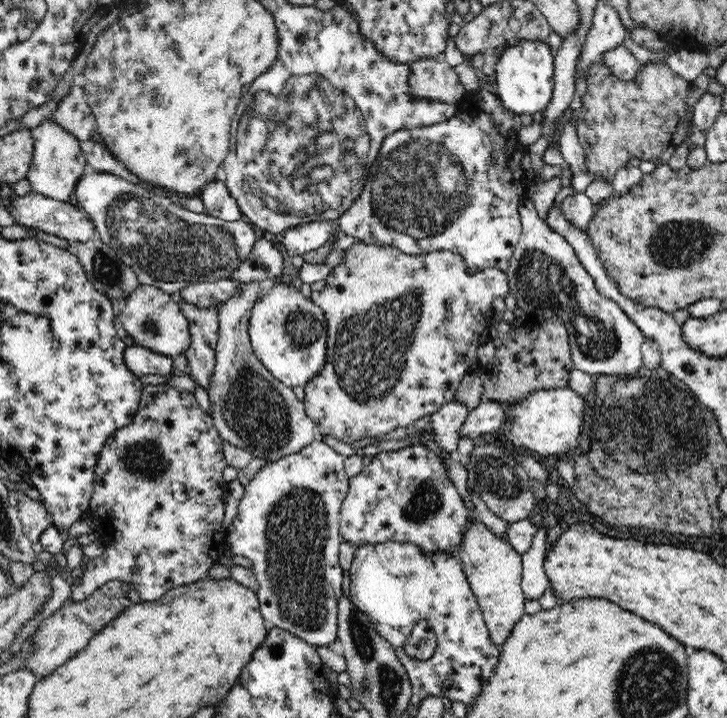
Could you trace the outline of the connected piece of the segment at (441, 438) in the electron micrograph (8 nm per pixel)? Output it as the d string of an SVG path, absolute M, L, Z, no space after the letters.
M456 400L444 404L438 412L430 415L433 441L440 449L448 454L458 450L461 430L468 415L466 406Z

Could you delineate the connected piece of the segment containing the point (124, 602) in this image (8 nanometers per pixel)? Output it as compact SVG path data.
M108 581L104 587L98 588L83 601L70 602L69 598L54 614L44 619L38 630L31 635L36 650L28 658L26 669L32 670L38 679L54 673L54 670L82 650L106 624L118 618L122 610L138 602L140 602L139 592L135 586L122 581Z

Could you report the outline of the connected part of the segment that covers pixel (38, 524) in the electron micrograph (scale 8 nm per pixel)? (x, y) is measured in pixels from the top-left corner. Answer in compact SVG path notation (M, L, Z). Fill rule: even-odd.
M19 493L16 507L25 535L32 542L38 542L40 535L52 524L44 505L39 501L30 499L24 493Z

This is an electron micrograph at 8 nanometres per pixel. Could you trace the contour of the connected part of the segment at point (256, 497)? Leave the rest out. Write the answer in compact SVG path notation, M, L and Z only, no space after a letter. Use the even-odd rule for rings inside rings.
M318 439L298 453L276 462L266 463L253 480L244 487L238 515L227 528L225 542L233 554L246 556L252 562L257 578L259 609L266 626L283 628L308 644L330 646L338 635L338 597L344 578L339 563L342 537L338 532L341 506L349 491L349 474L345 471L345 457Z

